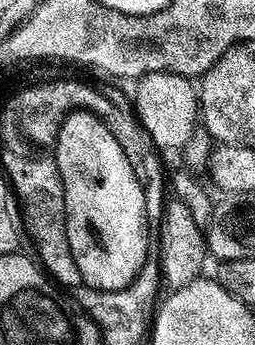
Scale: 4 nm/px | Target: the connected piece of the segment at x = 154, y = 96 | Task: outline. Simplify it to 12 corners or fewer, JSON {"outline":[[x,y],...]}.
{"outline":[[154,71],[133,111],[156,147],[192,140],[201,112],[188,76]]}

